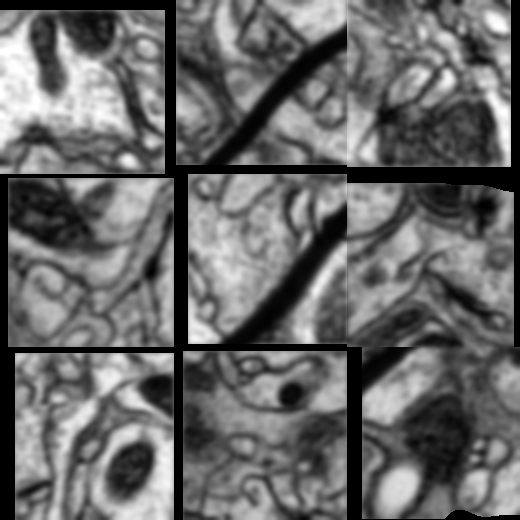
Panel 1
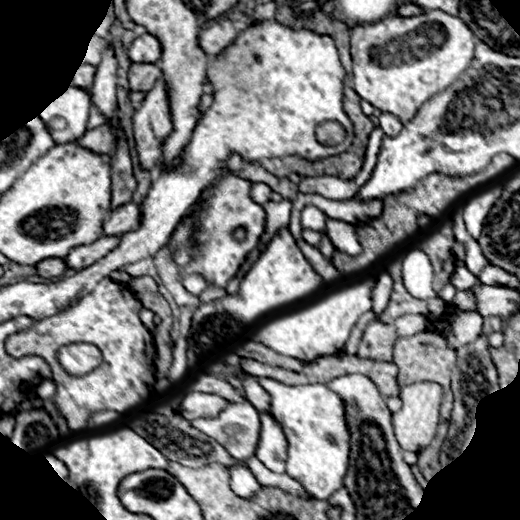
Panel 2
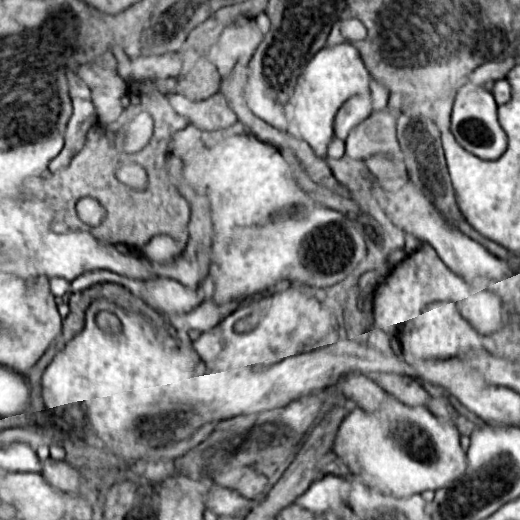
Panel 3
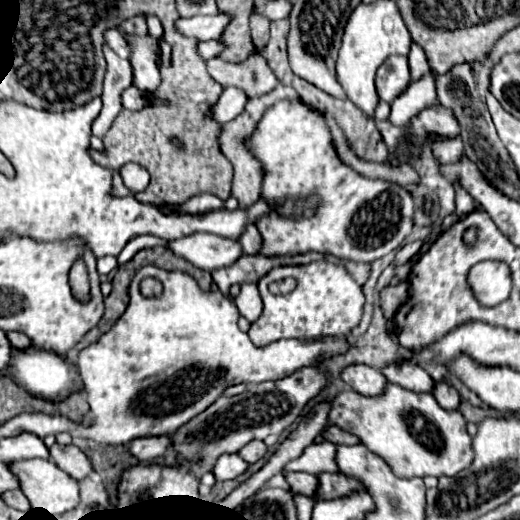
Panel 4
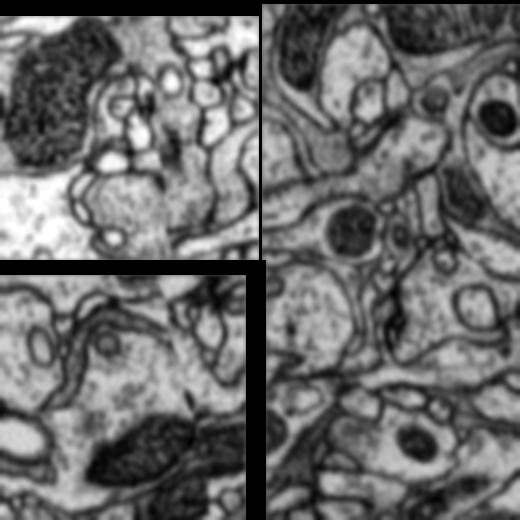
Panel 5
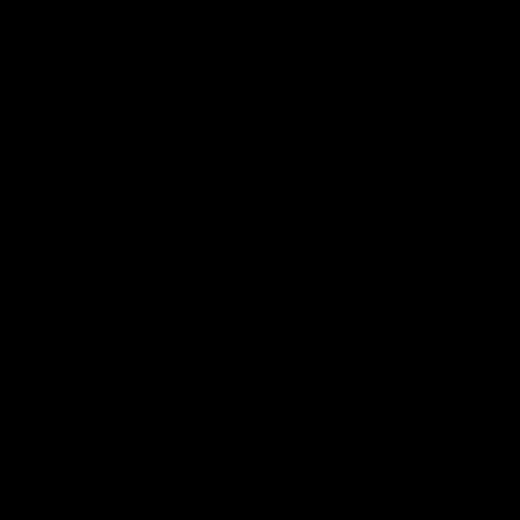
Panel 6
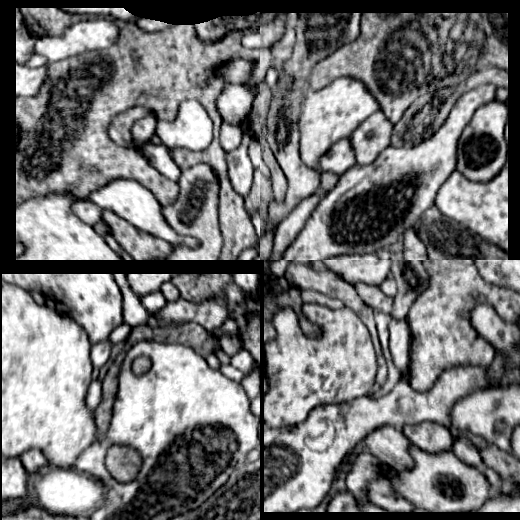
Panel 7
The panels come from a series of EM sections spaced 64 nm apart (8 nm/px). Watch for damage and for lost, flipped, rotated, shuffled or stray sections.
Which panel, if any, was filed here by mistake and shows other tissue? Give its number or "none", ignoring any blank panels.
none

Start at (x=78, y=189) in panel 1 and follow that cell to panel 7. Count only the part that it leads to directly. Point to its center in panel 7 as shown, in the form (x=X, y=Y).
(x=331, y=115)

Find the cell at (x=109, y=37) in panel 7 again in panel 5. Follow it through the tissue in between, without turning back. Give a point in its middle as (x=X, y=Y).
(x=46, y=24)

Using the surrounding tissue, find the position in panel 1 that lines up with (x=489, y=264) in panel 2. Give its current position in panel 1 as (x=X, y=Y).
(x=456, y=84)

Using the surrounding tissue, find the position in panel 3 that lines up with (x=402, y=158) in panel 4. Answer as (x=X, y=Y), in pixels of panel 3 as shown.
(x=352, y=192)

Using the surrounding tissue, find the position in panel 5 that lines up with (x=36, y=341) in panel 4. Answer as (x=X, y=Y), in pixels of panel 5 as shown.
(x=1, y=401)

